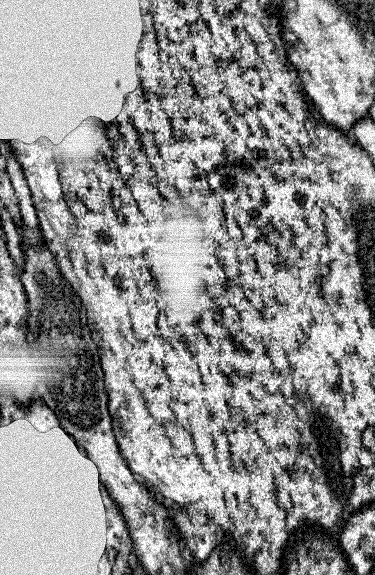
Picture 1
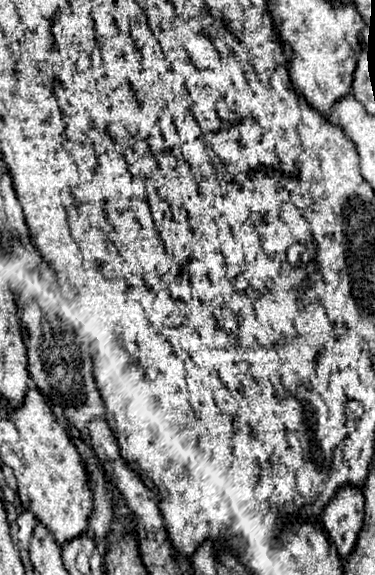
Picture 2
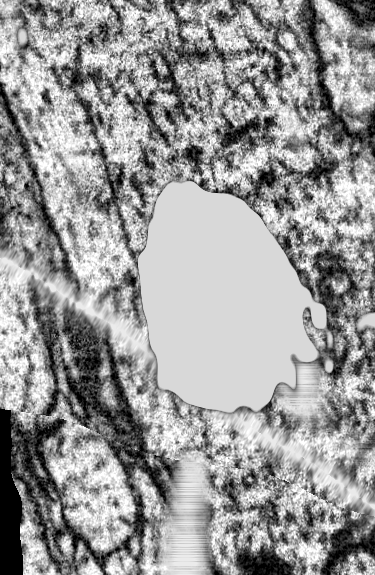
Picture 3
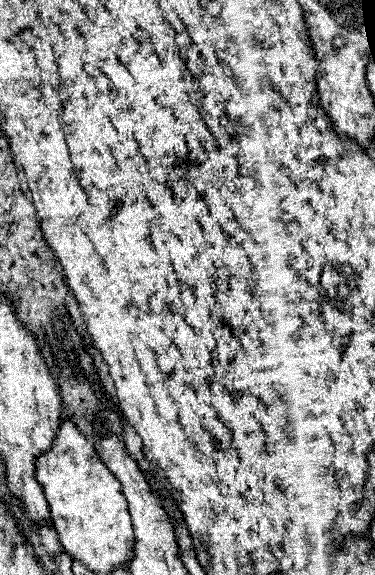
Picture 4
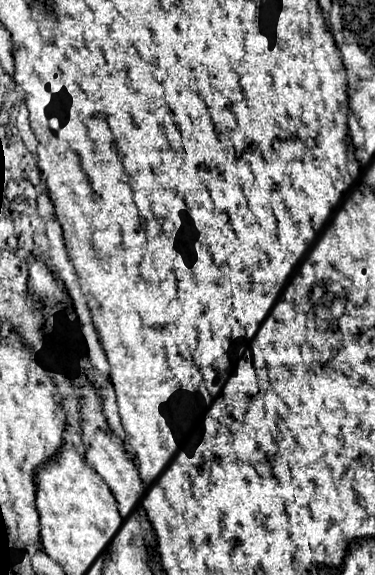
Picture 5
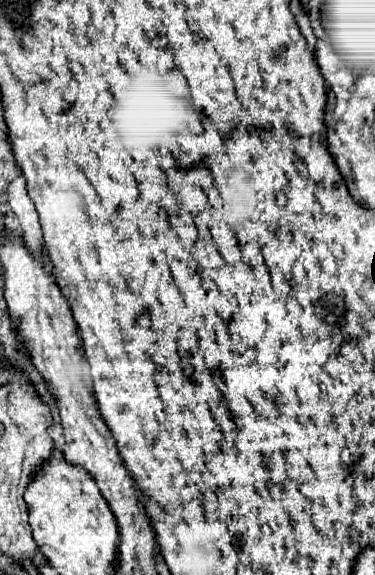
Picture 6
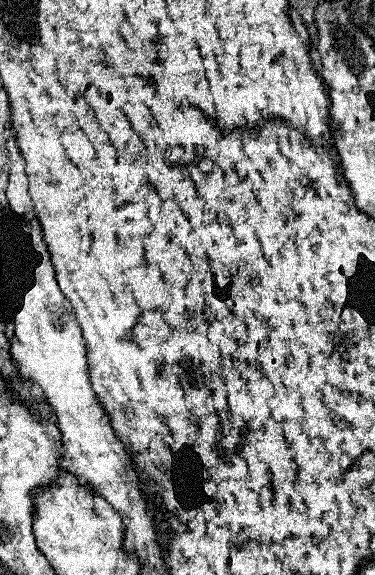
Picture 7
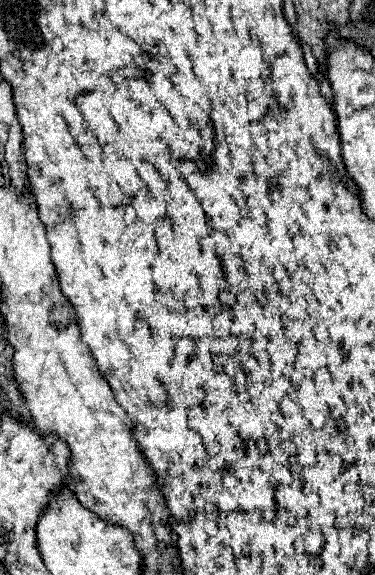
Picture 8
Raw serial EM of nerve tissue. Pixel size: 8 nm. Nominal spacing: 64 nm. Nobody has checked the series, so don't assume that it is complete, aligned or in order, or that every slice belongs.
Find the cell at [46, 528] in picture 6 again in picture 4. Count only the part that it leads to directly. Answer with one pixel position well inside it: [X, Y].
[92, 519]

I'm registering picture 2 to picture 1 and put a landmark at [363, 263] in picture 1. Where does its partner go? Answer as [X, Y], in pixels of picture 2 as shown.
[343, 235]

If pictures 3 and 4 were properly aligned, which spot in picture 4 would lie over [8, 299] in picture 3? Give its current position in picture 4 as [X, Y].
[4, 320]

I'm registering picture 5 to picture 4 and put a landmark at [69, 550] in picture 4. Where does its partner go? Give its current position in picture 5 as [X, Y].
[54, 558]

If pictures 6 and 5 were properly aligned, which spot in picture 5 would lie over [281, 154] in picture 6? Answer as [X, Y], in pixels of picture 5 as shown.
[307, 159]

